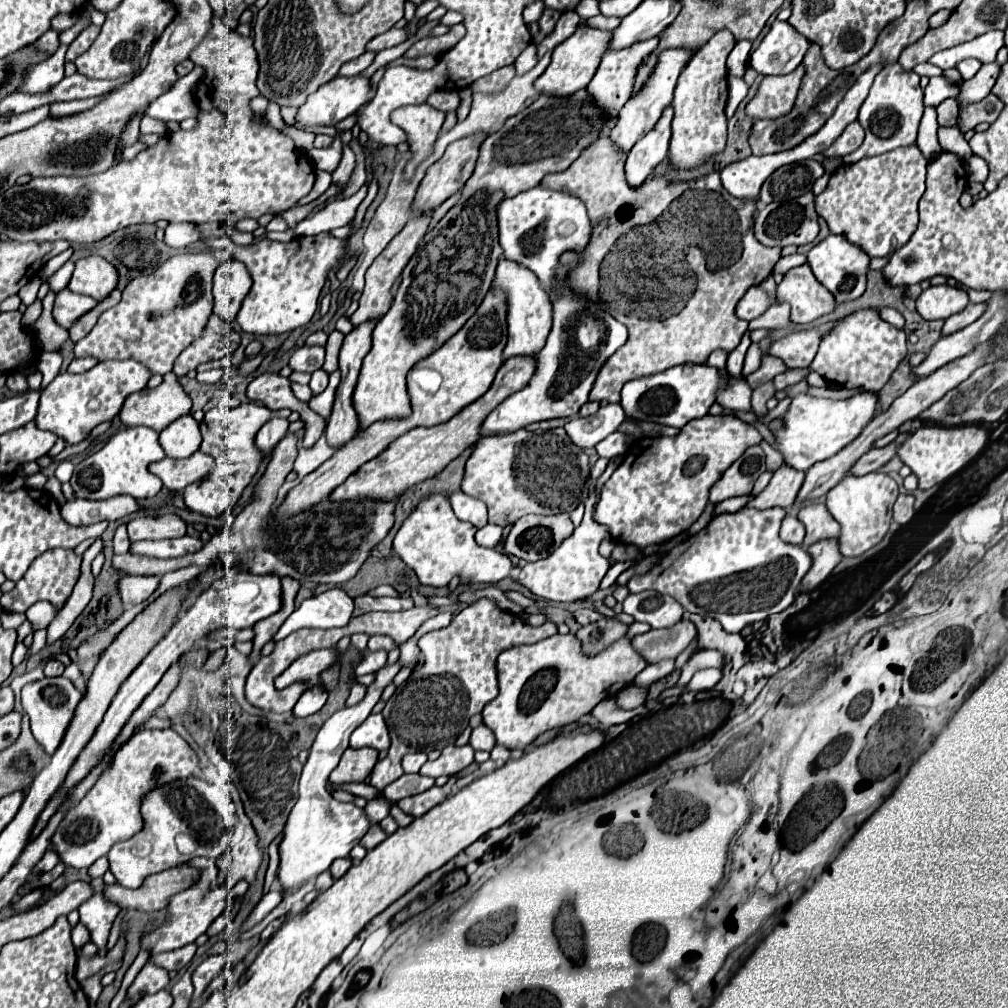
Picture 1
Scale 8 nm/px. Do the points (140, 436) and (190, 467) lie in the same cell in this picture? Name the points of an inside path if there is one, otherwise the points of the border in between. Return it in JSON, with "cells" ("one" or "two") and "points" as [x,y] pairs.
{"cells":"two","points":[[163,487],[162,480],[158,476],[155,476],[153,473],[150,473],[148,467],[153,462],[164,459],[165,456]]}

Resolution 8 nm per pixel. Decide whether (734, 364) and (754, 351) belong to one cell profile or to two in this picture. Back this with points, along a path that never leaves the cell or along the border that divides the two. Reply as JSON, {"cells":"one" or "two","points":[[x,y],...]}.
{"cells":"two","points":[[746,378],[743,376],[742,369],[744,368],[746,353],[748,352],[750,345],[752,345],[753,343]]}

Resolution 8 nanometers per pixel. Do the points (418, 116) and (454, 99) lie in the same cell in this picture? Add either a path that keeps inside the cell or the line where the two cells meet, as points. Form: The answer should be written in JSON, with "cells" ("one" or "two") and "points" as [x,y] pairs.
{"cells":"two","points":[[427,104],[430,104],[432,107],[435,107],[436,109],[439,109],[440,111],[443,111],[446,114]]}

